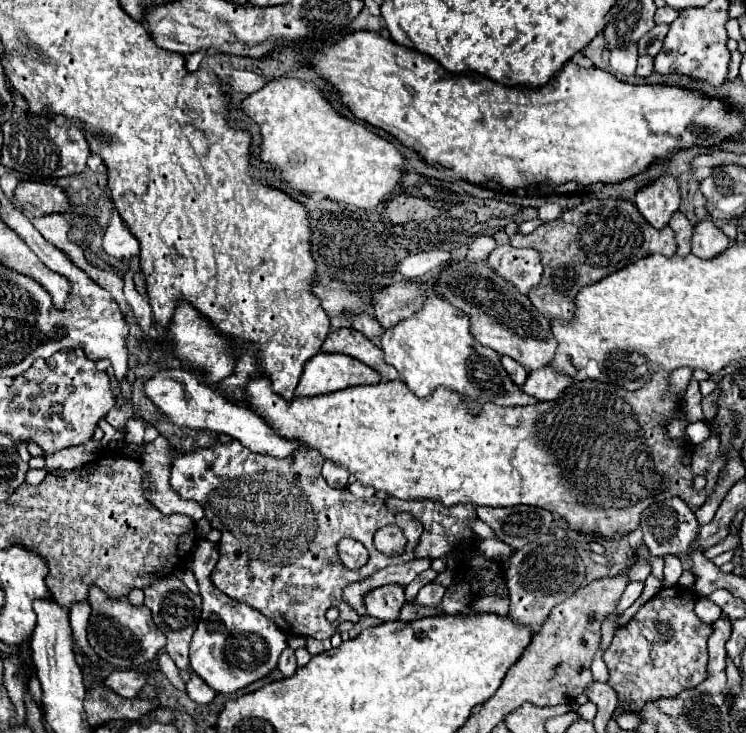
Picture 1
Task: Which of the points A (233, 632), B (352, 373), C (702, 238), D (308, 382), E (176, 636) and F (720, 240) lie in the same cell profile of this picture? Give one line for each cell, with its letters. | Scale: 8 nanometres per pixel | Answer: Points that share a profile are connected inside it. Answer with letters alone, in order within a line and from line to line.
A
B D
C F
E

